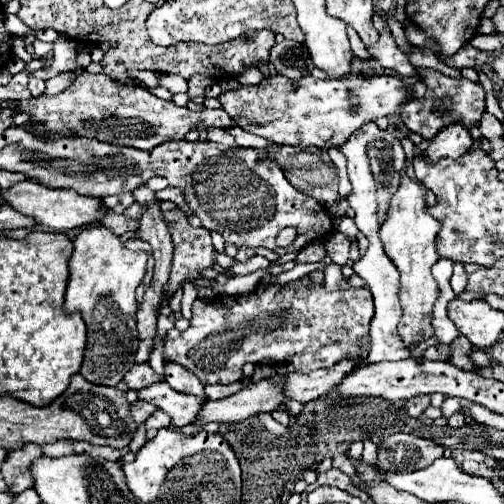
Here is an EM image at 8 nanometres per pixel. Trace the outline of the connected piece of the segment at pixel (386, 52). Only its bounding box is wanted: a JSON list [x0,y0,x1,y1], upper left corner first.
[367,12,415,78]

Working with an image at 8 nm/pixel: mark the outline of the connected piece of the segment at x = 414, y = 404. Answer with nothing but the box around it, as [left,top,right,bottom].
[403,396,429,418]

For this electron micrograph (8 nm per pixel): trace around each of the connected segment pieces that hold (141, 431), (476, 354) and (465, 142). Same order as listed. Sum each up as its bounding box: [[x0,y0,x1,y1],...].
[[129,424,146,454],[469,348,493,370],[425,124,471,160]]

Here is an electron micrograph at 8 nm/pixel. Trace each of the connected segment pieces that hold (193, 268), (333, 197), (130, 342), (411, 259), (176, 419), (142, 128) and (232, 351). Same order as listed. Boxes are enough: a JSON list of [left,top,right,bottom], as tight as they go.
[[159,202,215,294],[273,146,339,208],[63,224,149,386],[379,176,441,346],[137,382,203,426],[17,74,237,150],[163,284,373,384]]

